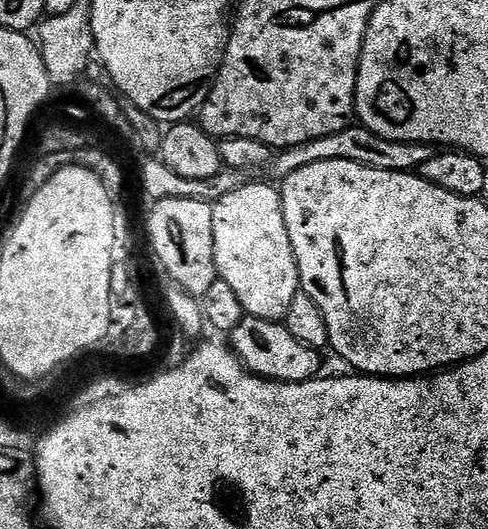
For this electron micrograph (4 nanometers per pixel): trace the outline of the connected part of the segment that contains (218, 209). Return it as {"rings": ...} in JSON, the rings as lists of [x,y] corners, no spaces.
{"rings":[[[246,182],[239,190],[219,198],[213,204],[213,233],[217,275],[235,289],[239,302],[243,302],[243,310],[255,318],[284,321],[287,306],[291,306],[291,298],[299,291],[301,279],[287,234],[287,222],[283,218],[280,191],[269,184]]]}

